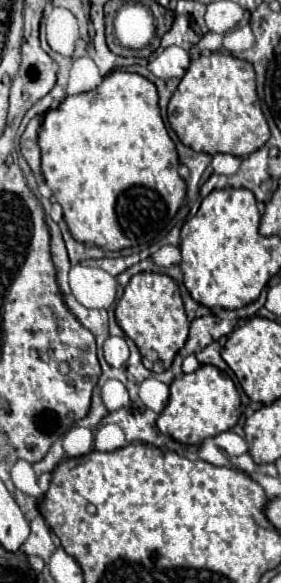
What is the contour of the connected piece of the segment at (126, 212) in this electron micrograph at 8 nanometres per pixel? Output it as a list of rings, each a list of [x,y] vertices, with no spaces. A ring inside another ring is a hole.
[[[113,71],[113,73],[103,77],[103,83],[97,89],[87,91],[87,93],[79,93],[79,95],[69,95],[57,109],[53,109],[45,115],[45,121],[43,121],[41,131],[39,131],[39,147],[41,147],[41,171],[45,177],[45,183],[53,191],[55,201],[63,207],[65,223],[67,223],[71,235],[81,243],[93,243],[105,251],[121,251],[125,247],[139,247],[139,245],[151,243],[169,225],[169,221],[175,217],[177,209],[185,201],[185,181],[177,173],[177,169],[179,169],[177,149],[175,149],[175,143],[171,141],[171,137],[165,129],[165,123],[161,119],[159,105],[157,105],[157,89],[149,79],[145,79],[139,73]]]

